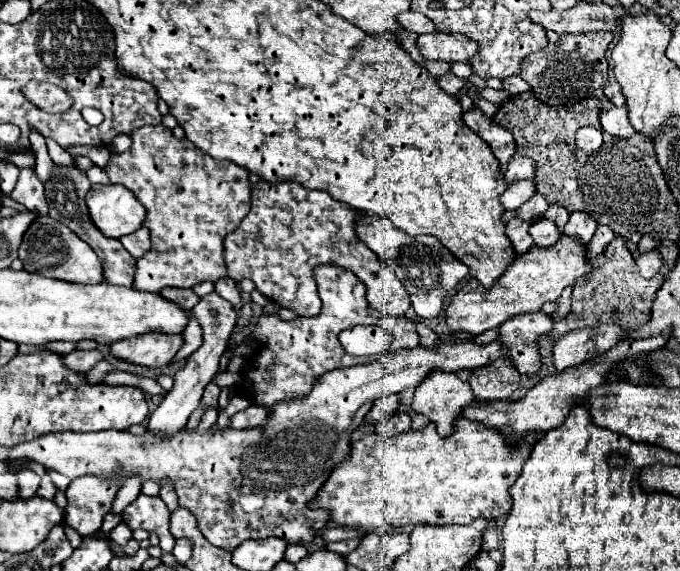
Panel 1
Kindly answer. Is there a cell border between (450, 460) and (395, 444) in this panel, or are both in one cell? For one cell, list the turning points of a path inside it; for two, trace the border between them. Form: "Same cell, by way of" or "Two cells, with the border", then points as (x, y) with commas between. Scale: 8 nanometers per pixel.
Same cell, by way of (419, 456)

